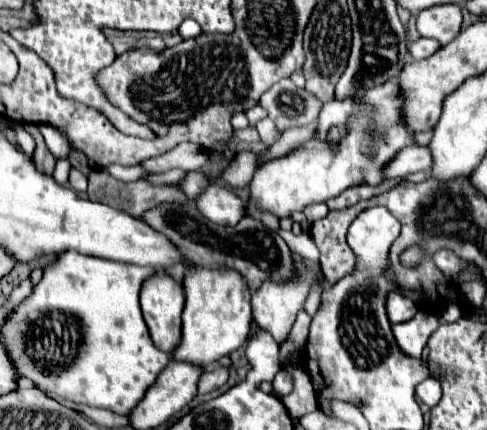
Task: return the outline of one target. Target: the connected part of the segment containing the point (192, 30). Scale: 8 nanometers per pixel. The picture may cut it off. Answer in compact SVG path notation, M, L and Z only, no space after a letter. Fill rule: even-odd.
M185 19L178 29L183 39L195 38L201 34L200 25L193 19Z

